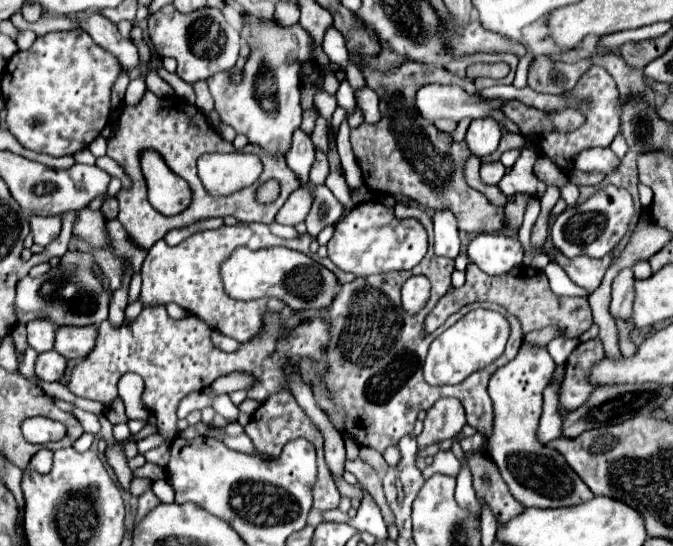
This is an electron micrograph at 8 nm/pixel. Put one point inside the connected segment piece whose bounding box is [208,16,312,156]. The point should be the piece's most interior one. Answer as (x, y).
(265, 107)

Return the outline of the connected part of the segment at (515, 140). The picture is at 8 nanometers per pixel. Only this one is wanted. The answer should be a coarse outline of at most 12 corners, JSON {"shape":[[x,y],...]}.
{"shape":[[504,134],[500,146],[489,156],[499,161],[512,148],[524,148],[520,134]]}

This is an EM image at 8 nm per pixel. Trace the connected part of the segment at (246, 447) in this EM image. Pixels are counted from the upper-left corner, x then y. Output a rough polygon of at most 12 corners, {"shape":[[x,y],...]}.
{"shape":[[246,434],[224,436],[222,442],[238,452],[258,454]]}

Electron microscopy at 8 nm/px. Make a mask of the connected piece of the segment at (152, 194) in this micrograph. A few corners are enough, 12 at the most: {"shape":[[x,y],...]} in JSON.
{"shape":[[146,150],[142,170],[148,200],[172,216],[192,200],[188,184]]}

